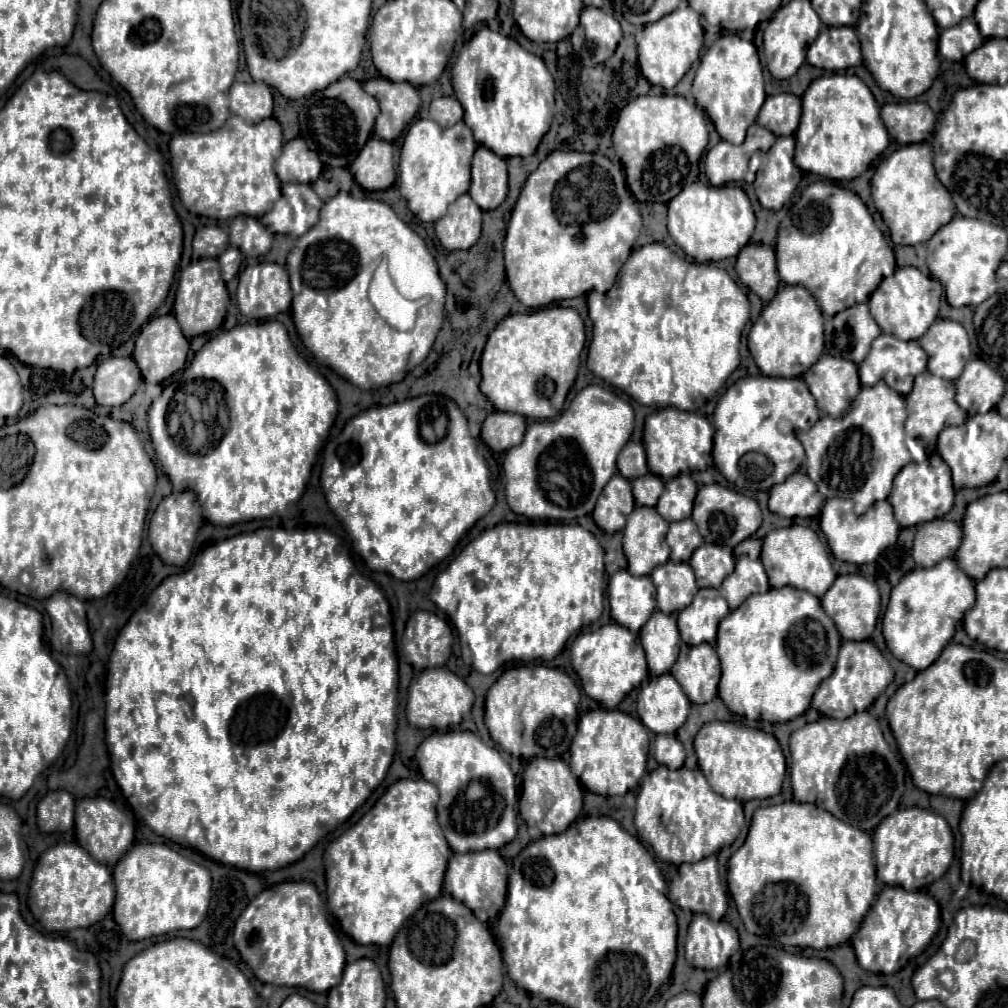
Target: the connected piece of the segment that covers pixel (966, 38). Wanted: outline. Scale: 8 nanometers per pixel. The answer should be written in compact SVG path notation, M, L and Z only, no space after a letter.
M965 18L961 24L941 30L939 36L939 54L945 60L961 62L967 54L983 44L984 38L979 34L979 28L970 18Z

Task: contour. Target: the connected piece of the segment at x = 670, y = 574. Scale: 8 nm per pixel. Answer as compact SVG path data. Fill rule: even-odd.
M669 560L651 572L651 580L657 588L657 608L665 614L677 614L683 606L689 606L699 590L695 574L687 562Z

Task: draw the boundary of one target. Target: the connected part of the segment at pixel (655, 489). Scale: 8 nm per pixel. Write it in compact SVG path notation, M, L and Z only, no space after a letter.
M645 474L643 478L635 478L631 486L637 506L655 506L663 492L663 480L655 474Z

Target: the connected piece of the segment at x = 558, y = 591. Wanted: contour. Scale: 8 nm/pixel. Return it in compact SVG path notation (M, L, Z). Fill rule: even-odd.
M501 522L491 530L485 530L479 538L475 538L473 542L469 542L463 552L449 564L449 568L445 572L441 572L433 584L431 590L431 600L451 618L453 626L459 632L459 642L461 648L465 650L465 664L473 664L473 668L481 674L491 674L497 668L501 668L505 662L511 660L553 660L559 652L565 648L565 642L569 640L569 636L573 632L577 632L581 626L587 626L595 620L599 620L603 612L603 582L605 582L605 565L604 551L599 542L595 540L595 536L581 528L579 524L509 524L509 522Z

